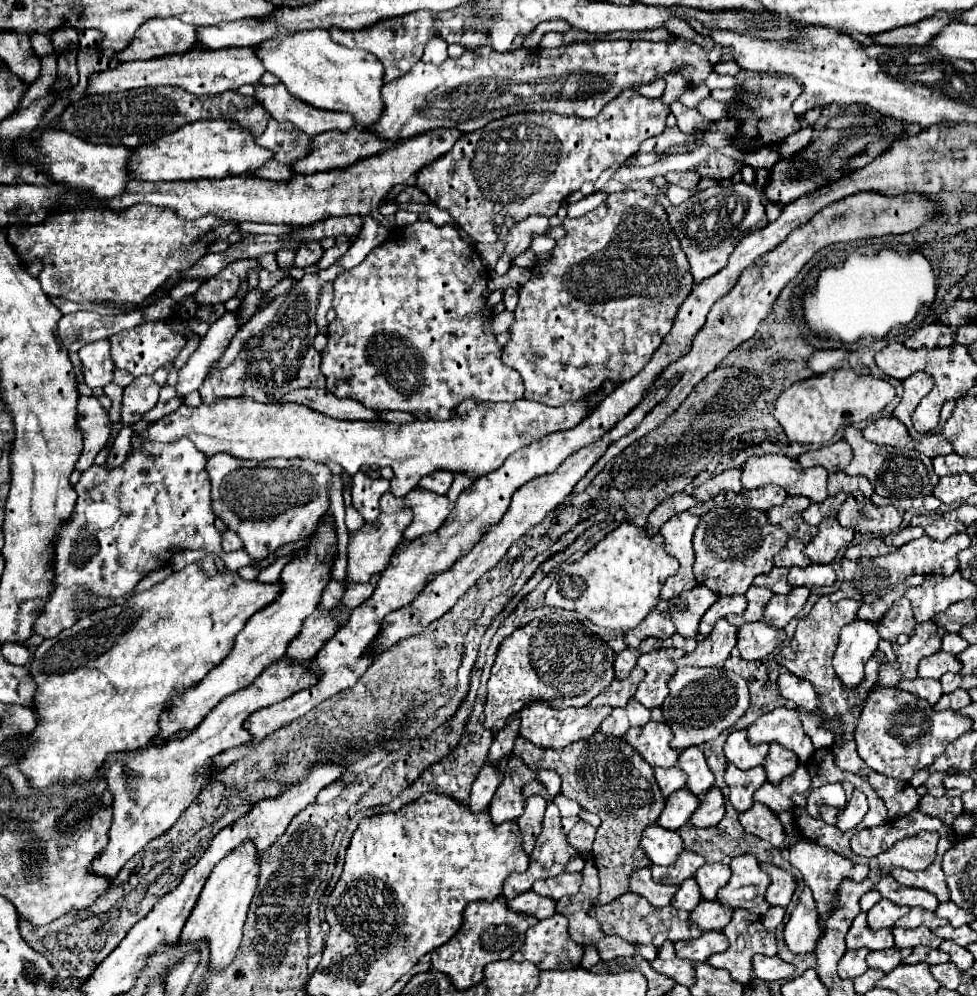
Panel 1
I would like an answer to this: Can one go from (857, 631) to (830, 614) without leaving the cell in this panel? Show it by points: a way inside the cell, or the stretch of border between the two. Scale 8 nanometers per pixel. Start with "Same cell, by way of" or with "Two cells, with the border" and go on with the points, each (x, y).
Two cells, with the border (857, 618), (853, 623), (849, 623), (849, 625), (845, 625), (844, 629), (841, 629), (839, 644), (833, 655), (832, 666), (841, 683)

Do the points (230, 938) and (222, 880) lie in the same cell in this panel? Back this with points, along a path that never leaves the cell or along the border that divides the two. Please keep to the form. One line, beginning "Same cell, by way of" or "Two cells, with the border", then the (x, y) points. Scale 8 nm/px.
Same cell, by way of (226, 905)

